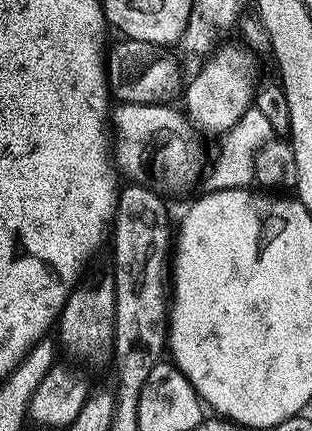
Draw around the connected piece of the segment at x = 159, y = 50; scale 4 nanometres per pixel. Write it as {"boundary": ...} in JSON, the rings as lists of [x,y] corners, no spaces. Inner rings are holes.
{"boundary":[[[120,39],[120,44],[112,43],[107,57],[107,79],[116,101],[124,104],[171,104],[182,97],[185,92],[185,75],[179,60],[170,47],[150,44],[140,40]]]}

